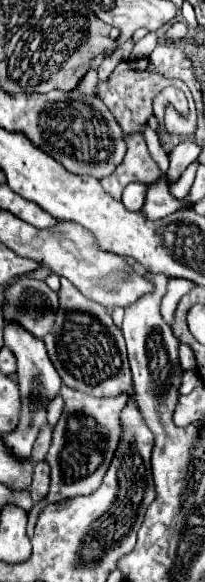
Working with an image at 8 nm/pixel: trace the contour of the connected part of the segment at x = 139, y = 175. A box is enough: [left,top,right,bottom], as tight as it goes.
[101,134,161,200]

